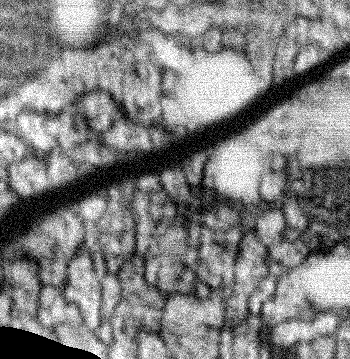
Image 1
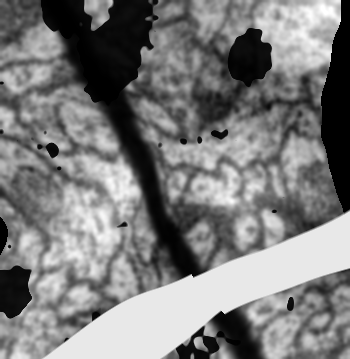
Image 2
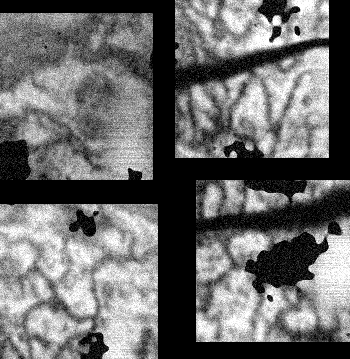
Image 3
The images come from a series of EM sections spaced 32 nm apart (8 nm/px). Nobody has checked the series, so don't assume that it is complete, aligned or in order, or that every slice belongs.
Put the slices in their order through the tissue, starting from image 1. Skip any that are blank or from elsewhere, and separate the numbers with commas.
1, 2, 3

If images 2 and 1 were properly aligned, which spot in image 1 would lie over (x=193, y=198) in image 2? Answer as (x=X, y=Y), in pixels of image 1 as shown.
(x=212, y=185)

